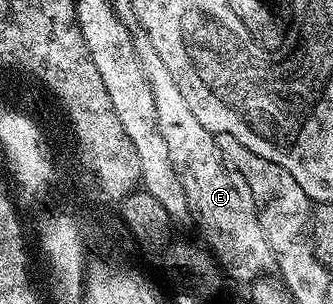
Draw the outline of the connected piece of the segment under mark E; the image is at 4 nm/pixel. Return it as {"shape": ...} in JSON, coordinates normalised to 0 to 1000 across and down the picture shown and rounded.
{"shape":[[[405,105],[402,151],[444,260],[444,286],[456,286],[468,398],[480,444],[492,444],[492,470],[505,480],[505,523],[517,523],[517,549],[529,549],[529,576],[553,615],[559,661],[571,671],[571,701],[595,724],[619,776],[616,803],[628,829],[673,898],[679,882],[685,908],[736,931],[772,924],[814,895],[823,842],[805,813],[805,786],[793,786],[793,747],[781,747],[769,668],[745,602],[733,602],[733,589],[667,526],[646,441],[628,438],[613,405],[601,405],[601,391],[589,391],[589,375],[565,355],[541,286],[529,286],[468,155],[456,155],[456,128],[444,128],[432,105]]]}

